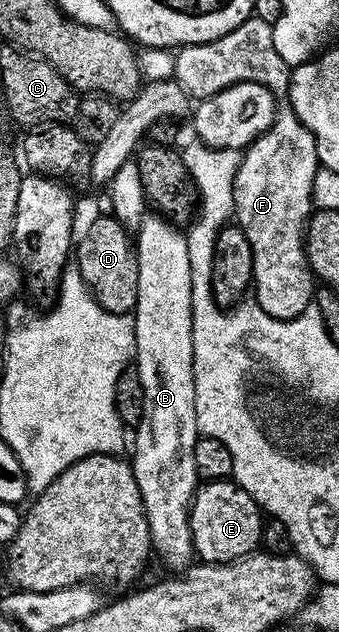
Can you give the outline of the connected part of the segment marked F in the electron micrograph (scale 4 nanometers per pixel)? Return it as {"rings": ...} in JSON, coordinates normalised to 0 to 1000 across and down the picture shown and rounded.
{"rings":[[[740,25],[705,44],[670,51],[631,66],[596,66],[587,73],[537,73],[519,81],[510,101],[510,123],[560,152],[614,152],[667,141],[693,130],[746,128],[782,134],[817,160],[808,190],[782,212],[726,231],[711,244],[711,258],[693,272],[687,286],[687,335],[696,356],[729,373],[740,384],[740,411],[746,413],[743,470],[788,494],[788,500],[844,509],[882,500],[929,478],[929,435],[912,424],[900,403],[897,367],[903,356],[926,337],[923,293],[941,267],[935,255],[935,229],[923,212],[870,184],[853,163],[853,120],[858,108],[811,82],[805,44],[773,28]]]}

